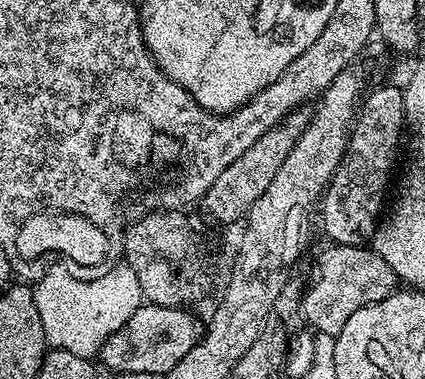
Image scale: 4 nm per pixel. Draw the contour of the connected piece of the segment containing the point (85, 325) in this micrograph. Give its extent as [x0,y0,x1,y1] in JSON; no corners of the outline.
[34,262,142,358]

